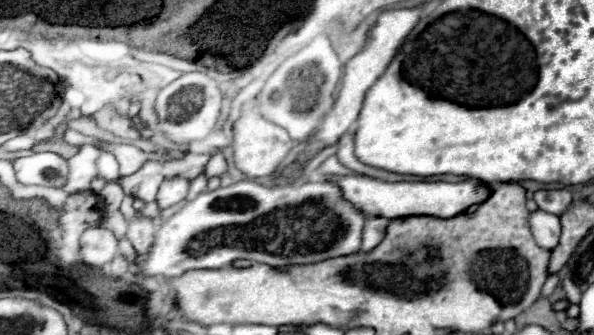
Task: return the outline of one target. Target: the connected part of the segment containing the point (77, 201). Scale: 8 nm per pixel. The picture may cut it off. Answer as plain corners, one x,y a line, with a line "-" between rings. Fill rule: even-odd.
78,192
72,194
66,200
64,206
64,214
60,216
60,226
64,230
64,238
62,244
66,250
70,250
72,254
78,252
78,238
80,234
90,228
100,224
102,220
102,200
96,194
90,192

